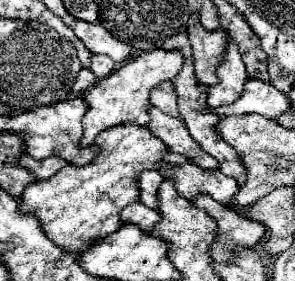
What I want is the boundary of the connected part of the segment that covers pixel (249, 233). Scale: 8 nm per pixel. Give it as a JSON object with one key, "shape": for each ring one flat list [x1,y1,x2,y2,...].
{"shape":[[208,195,192,199,192,205,208,211,218,223,218,235,212,249,214,261,234,261,236,247,256,247,266,233,264,225,258,221,246,219,236,209,226,207]]}

